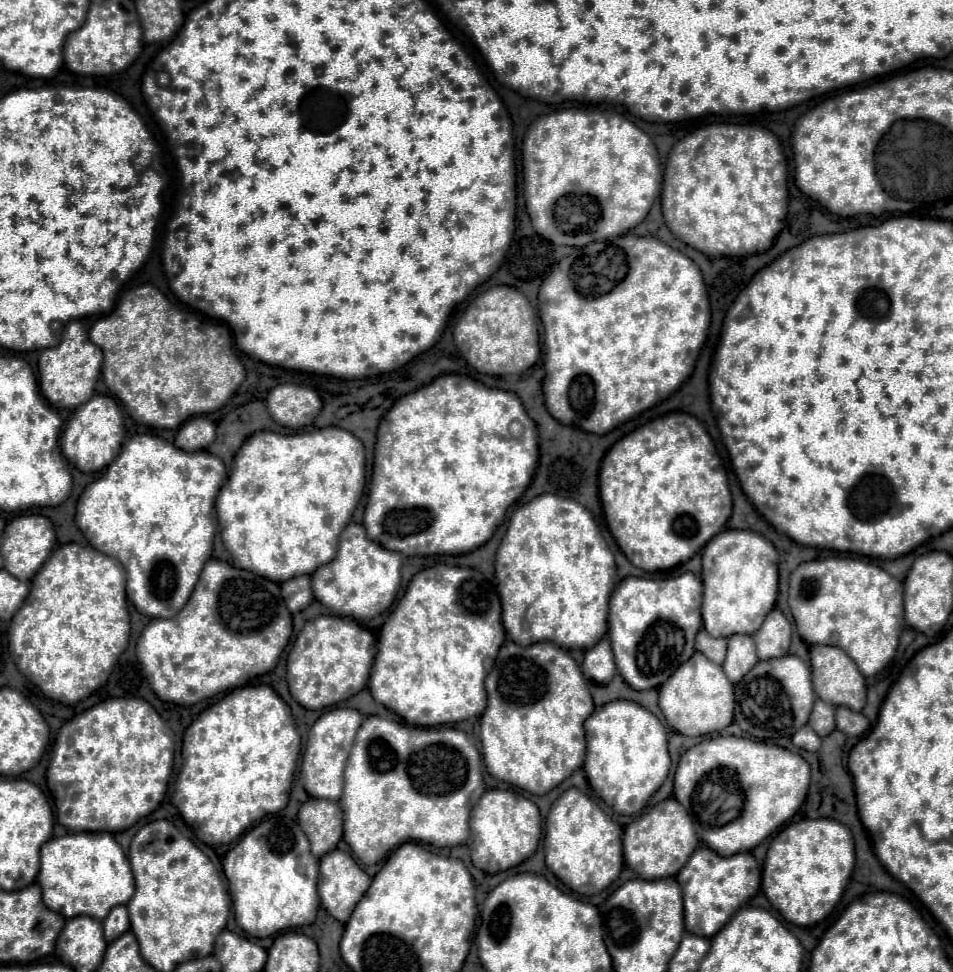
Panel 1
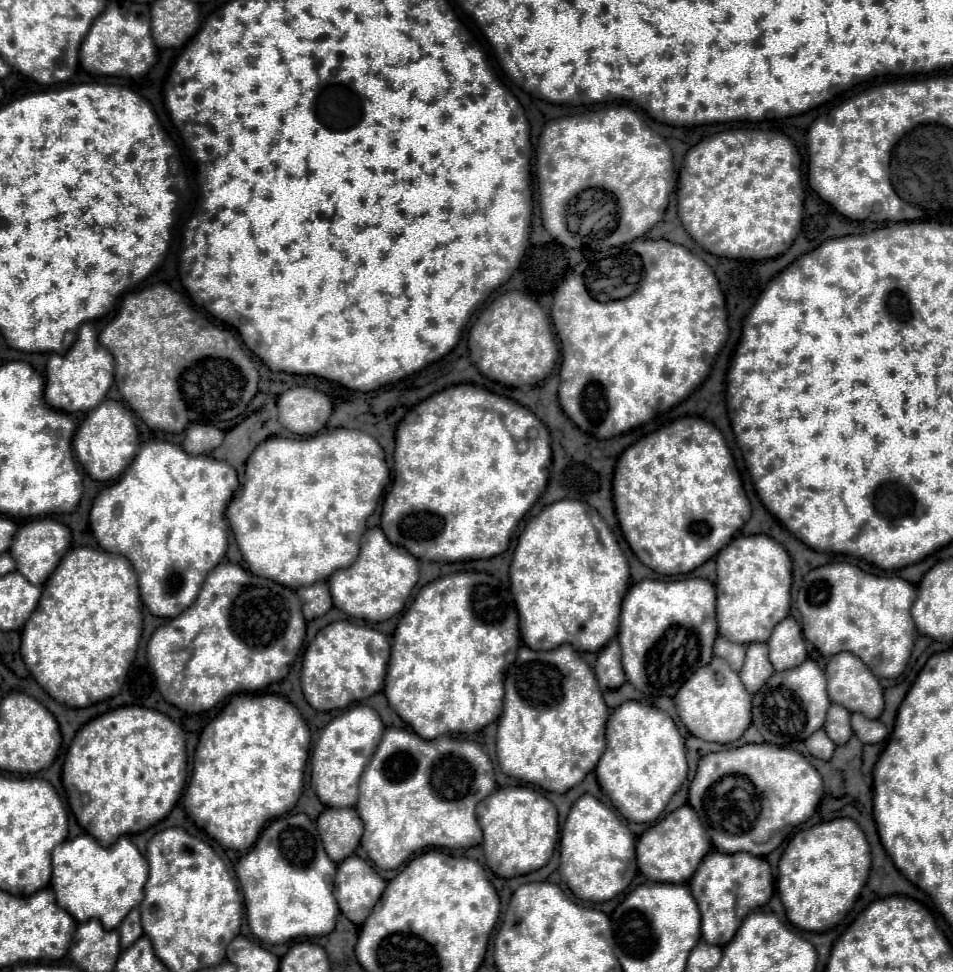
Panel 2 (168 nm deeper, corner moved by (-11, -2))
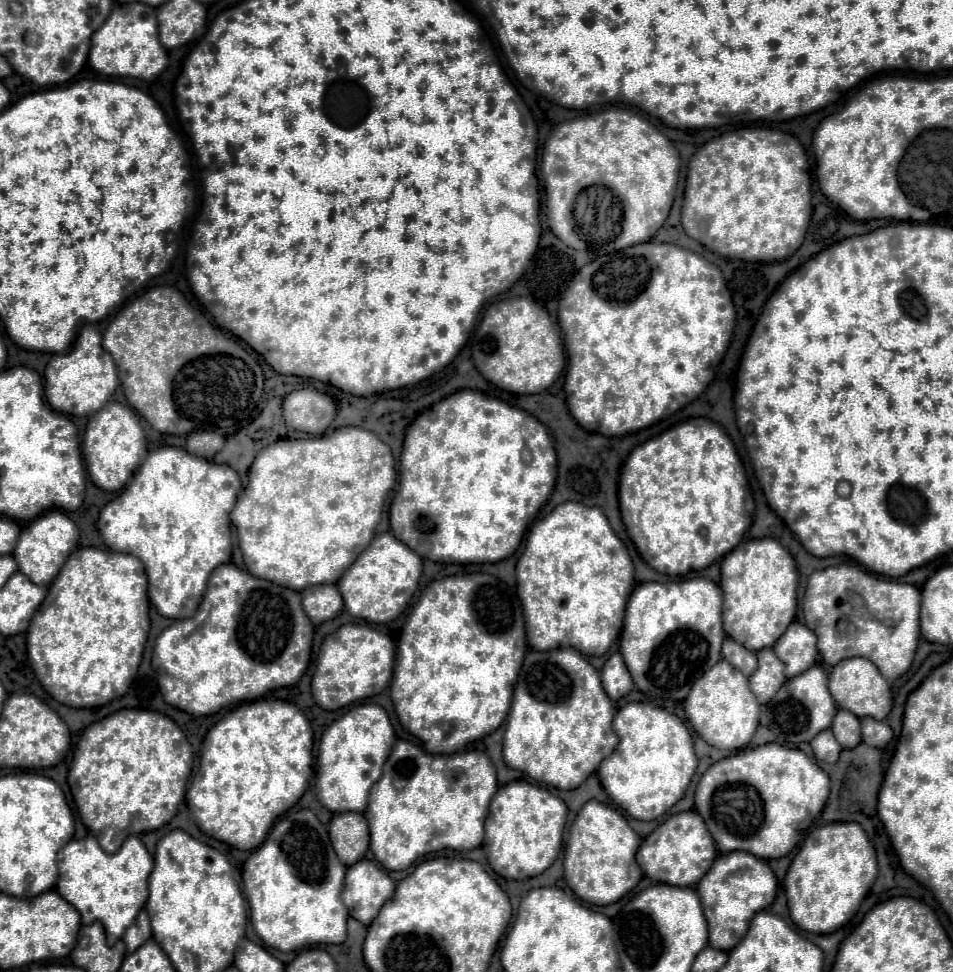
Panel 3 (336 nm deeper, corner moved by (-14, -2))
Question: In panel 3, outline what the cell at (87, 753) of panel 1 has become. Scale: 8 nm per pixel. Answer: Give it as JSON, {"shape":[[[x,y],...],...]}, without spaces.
{"shape":[[[121,709],[101,721],[91,723],[75,749],[69,769],[69,787],[79,809],[81,821],[107,853],[115,853],[129,835],[141,835],[167,825],[184,801],[191,775],[193,751],[177,723],[149,709]]]}

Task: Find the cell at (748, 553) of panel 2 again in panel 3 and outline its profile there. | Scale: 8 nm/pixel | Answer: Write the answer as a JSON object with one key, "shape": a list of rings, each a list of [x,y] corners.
{"shape":[[[771,537],[751,539],[737,545],[721,561],[723,627],[725,633],[745,649],[759,651],[773,647],[795,619],[797,609],[797,567],[791,553]]]}

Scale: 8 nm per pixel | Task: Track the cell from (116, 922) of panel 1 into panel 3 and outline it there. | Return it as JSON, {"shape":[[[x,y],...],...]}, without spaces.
{"shape":[[[141,911],[135,919],[135,923],[125,931],[125,945],[127,945],[127,953],[133,953],[139,945],[143,945],[145,941],[151,939],[151,923],[145,911]]]}

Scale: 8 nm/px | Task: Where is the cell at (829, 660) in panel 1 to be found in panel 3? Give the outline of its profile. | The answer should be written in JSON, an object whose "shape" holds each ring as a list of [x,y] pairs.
{"shape":[[[851,657],[851,659],[837,663],[829,675],[829,689],[831,689],[831,695],[837,701],[839,709],[847,709],[847,711],[855,713],[859,719],[873,717],[877,721],[885,721],[885,717],[889,715],[891,705],[893,705],[887,679],[865,657]]]}

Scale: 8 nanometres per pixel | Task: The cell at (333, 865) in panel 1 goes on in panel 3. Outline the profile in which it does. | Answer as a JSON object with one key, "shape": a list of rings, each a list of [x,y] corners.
{"shape":[[[361,859],[347,869],[341,899],[351,917],[363,925],[369,925],[393,891],[395,881],[373,861]]]}

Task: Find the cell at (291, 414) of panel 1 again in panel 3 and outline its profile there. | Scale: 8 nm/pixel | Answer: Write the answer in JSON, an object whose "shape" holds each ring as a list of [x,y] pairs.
{"shape":[[[297,389],[283,401],[283,419],[291,429],[321,435],[335,417],[335,403],[317,389]]]}

